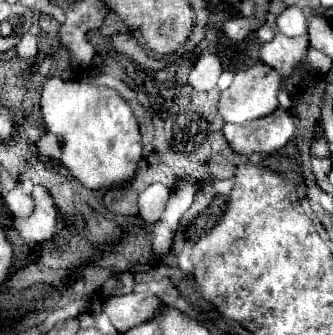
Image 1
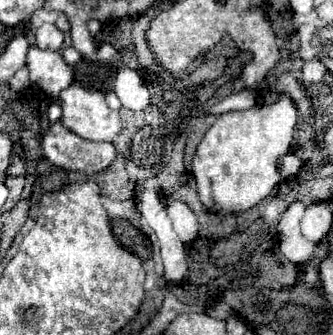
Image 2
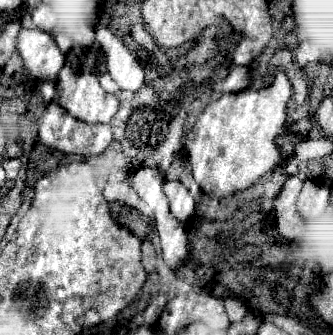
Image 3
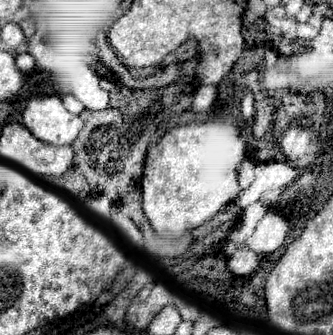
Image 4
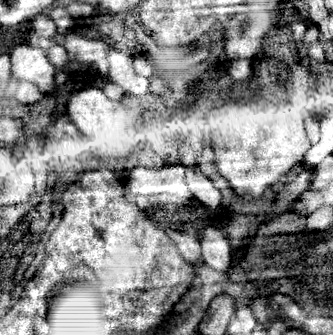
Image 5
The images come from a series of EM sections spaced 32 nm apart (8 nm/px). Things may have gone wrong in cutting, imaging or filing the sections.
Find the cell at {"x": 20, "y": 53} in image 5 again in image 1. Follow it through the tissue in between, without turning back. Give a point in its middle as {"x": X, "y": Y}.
{"x": 284, "y": 54}

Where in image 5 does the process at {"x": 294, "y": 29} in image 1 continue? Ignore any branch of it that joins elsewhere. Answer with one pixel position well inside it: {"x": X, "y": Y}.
{"x": 43, "y": 25}

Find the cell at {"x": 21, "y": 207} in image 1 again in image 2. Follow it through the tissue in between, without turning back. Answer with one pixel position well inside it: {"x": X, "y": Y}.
{"x": 316, "y": 226}

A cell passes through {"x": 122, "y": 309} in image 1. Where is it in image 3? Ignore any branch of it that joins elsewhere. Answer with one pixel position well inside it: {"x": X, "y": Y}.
{"x": 187, "y": 309}

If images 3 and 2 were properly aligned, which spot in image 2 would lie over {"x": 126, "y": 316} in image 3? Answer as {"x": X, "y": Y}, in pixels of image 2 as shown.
{"x": 128, "y": 334}

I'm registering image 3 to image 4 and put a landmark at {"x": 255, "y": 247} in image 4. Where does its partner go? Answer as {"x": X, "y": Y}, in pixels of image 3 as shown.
{"x": 300, "y": 213}

